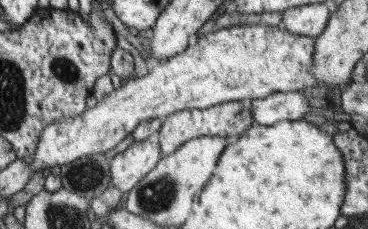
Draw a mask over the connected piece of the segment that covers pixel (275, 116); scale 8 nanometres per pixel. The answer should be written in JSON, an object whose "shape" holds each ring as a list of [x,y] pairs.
{"shape":[[[301,91],[274,92],[264,99],[251,100],[251,107],[255,120],[260,125],[269,126],[284,120],[300,120],[310,112],[310,103]]]}

